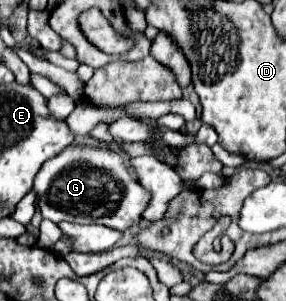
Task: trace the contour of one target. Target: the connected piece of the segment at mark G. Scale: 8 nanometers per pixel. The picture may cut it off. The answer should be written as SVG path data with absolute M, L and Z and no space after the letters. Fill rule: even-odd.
M68 145L56 157L44 163L36 181L34 193L44 219L54 223L98 223L118 231L126 231L140 223L152 195L132 175L130 167L120 159L120 153L100 145Z

